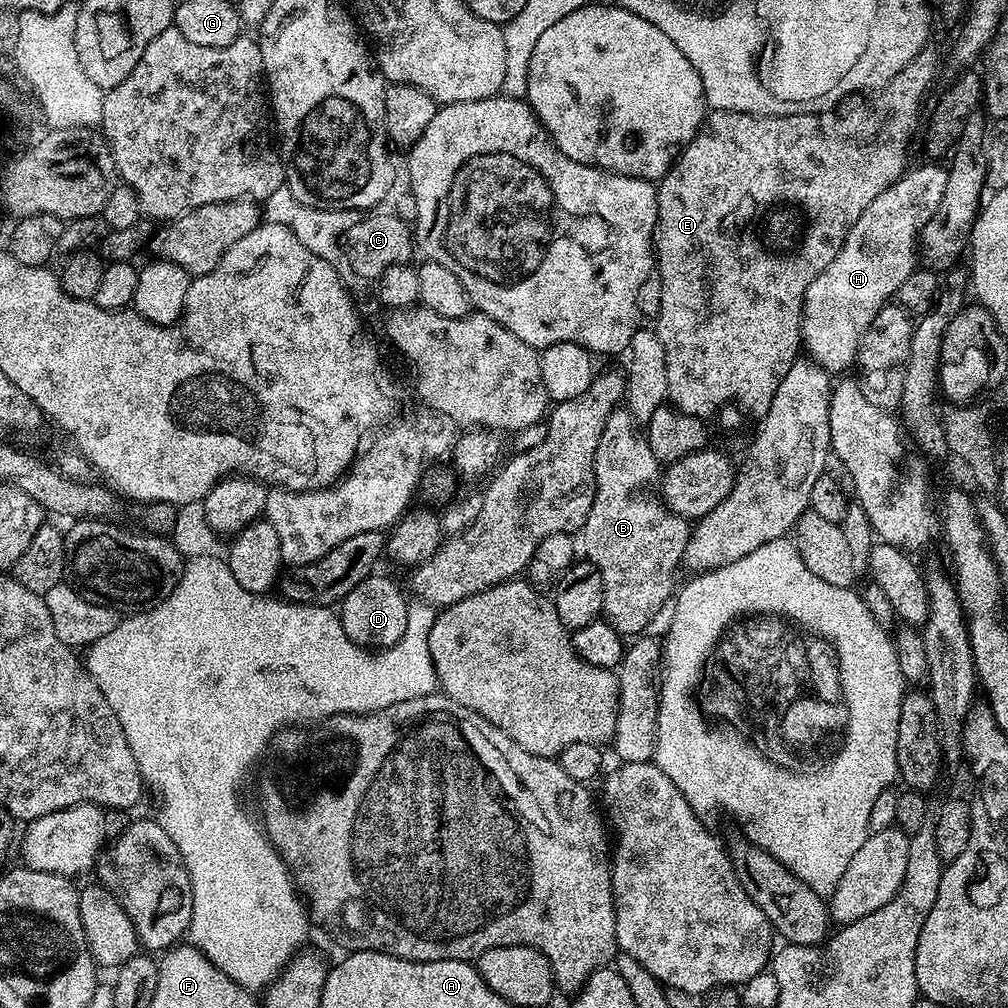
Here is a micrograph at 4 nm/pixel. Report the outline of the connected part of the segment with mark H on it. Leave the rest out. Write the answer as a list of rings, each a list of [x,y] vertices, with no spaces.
[[[920,164],[917,168],[909,167],[899,180],[895,180],[854,222],[854,226],[848,231],[846,242],[842,250],[810,282],[810,286],[804,295],[804,323],[802,325],[802,348],[812,360],[816,361],[829,374],[844,372],[848,367],[856,364],[856,356],[860,352],[860,343],[878,310],[882,310],[897,295],[899,288],[906,278],[918,268],[918,237],[923,228],[931,220],[931,216],[938,210],[942,202],[942,194],[945,193],[948,168],[939,168],[936,164]]]

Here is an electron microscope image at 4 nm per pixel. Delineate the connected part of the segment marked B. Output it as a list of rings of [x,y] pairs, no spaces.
[[[618,406],[606,420],[602,438],[598,440],[592,475],[596,493],[582,529],[582,552],[601,575],[604,587],[603,615],[614,626],[614,630],[625,638],[638,635],[663,610],[664,603],[673,599],[674,589],[677,587],[676,571],[681,571],[683,554],[692,534],[689,521],[674,514],[659,499],[636,496],[647,484],[655,485],[661,472],[662,465],[654,458],[636,420],[629,414],[627,407]]]

